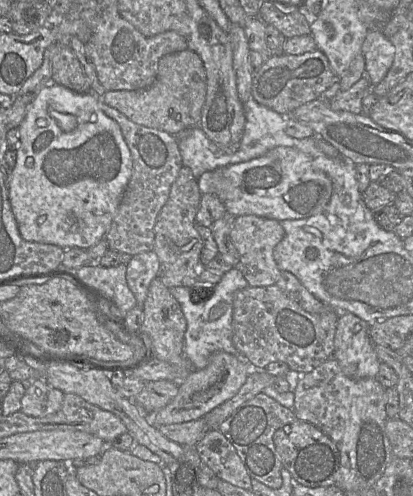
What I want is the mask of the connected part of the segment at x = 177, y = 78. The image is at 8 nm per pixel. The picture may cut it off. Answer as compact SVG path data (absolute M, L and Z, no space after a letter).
M186 49L160 58L157 78L150 87L140 90L106 91L102 99L134 123L175 135L200 127L206 91L206 72L202 59L196 52Z

